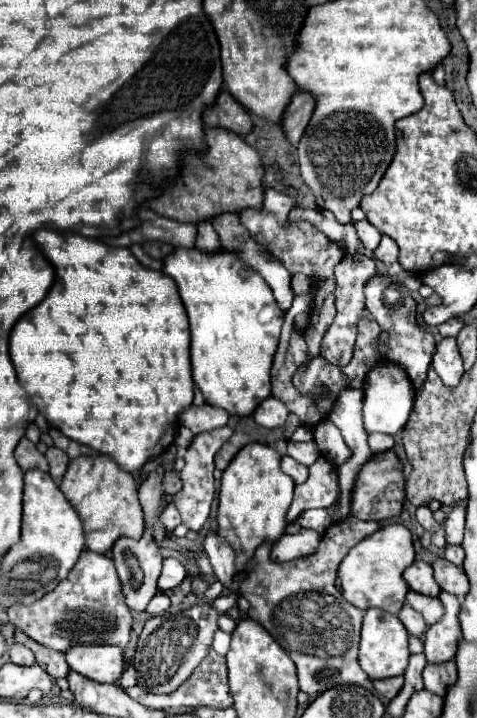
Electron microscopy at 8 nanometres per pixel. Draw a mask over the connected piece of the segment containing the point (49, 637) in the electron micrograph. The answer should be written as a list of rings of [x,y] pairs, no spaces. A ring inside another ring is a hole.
[[[83,550],[79,556],[79,562],[73,566],[69,576],[57,584],[53,592],[47,592],[37,602],[25,606],[25,604],[13,604],[7,608],[9,620],[23,630],[29,638],[35,642],[65,652],[75,642],[87,642],[87,644],[115,644],[125,648],[129,642],[129,632],[133,624],[131,610],[125,604],[125,596],[121,592],[121,584],[113,566],[113,560],[107,554],[89,552]],[[71,616],[91,616],[91,620],[105,620],[109,624],[97,624],[97,622],[77,622],[71,620]]]

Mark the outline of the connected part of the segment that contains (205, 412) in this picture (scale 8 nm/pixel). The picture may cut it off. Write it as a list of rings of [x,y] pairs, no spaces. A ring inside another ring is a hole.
[[[203,404],[203,406],[187,406],[179,414],[179,420],[193,434],[199,434],[199,432],[207,432],[207,430],[225,426],[227,420],[229,420],[229,414],[223,408],[217,408],[217,406],[211,406],[211,404]]]

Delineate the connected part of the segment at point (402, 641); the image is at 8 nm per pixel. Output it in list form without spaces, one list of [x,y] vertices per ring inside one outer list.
[[[371,608],[365,612],[363,630],[361,630],[361,646],[359,646],[359,664],[371,680],[401,676],[405,672],[407,662],[409,662],[407,638],[409,634],[397,616],[383,612],[381,608]]]

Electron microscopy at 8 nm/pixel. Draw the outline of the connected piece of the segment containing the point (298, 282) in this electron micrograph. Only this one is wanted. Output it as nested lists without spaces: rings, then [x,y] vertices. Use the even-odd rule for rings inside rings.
[[[302,273],[294,274],[291,287],[295,295],[307,295],[310,291],[310,279]]]

